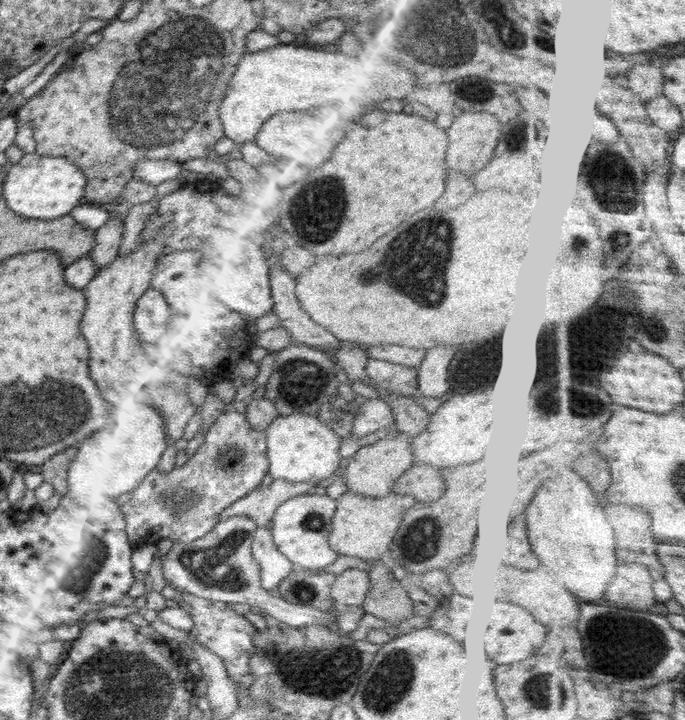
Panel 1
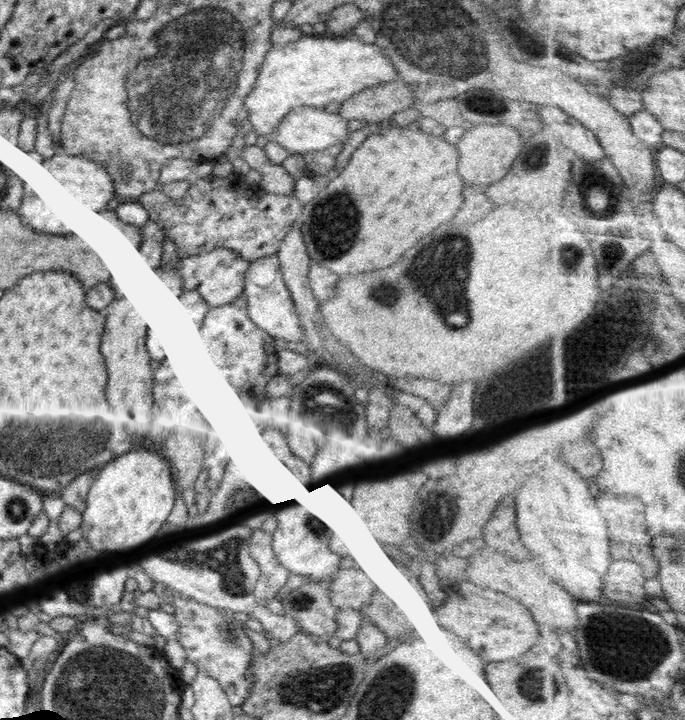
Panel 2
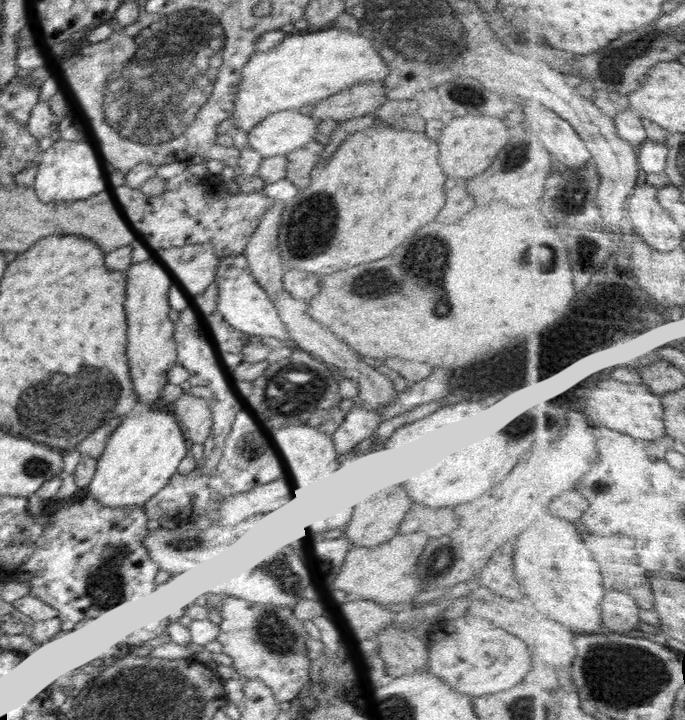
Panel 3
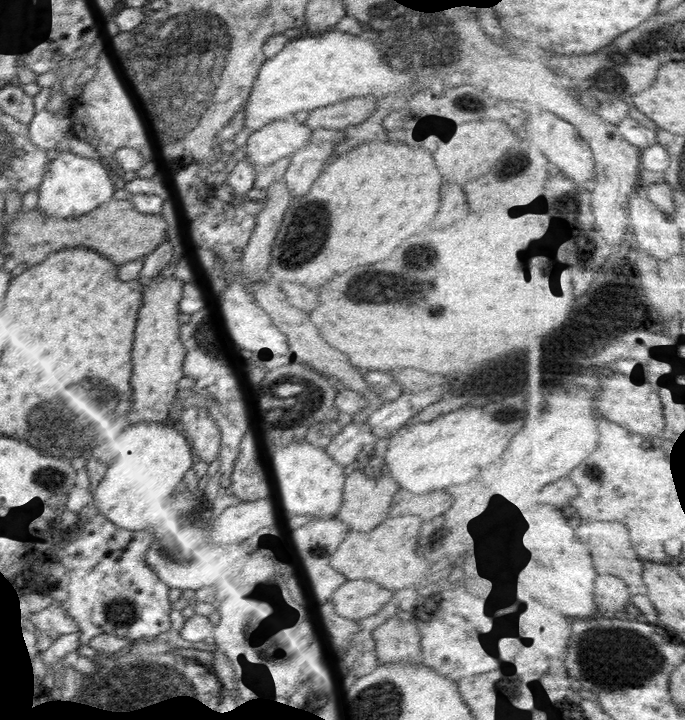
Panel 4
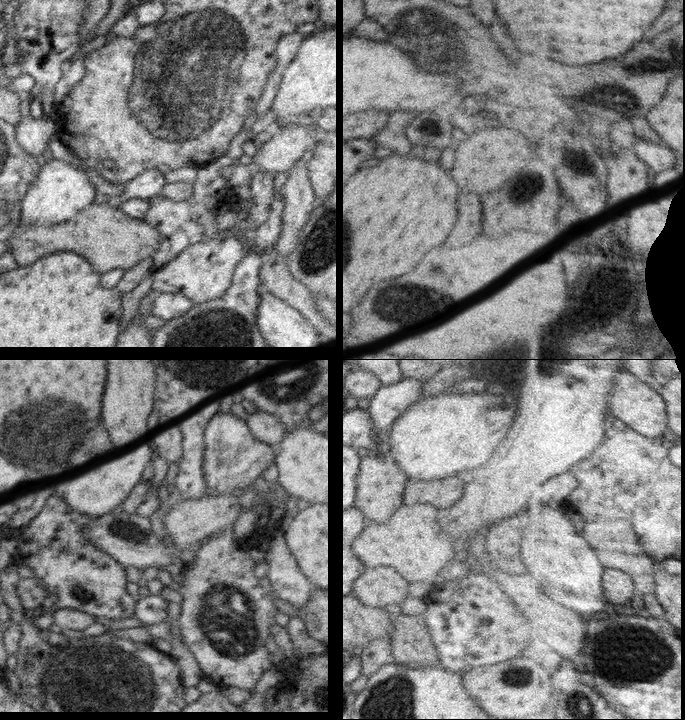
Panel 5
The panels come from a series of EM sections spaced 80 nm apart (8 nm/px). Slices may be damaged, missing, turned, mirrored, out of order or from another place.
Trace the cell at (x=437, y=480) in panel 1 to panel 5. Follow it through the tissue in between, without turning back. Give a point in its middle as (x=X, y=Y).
(x=443, y=493)

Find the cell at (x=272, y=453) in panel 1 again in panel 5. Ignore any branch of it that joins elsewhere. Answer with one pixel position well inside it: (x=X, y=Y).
(x=312, y=467)

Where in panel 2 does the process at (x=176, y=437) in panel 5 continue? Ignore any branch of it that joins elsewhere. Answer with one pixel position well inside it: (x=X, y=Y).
(x=185, y=452)

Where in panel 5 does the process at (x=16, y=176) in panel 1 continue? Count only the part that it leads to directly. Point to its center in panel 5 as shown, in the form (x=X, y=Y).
(x=62, y=191)

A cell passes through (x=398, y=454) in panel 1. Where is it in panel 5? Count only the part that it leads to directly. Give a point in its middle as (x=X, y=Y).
(x=380, y=485)

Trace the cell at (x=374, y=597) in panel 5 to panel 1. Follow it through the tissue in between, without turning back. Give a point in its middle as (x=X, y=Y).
(x=351, y=588)

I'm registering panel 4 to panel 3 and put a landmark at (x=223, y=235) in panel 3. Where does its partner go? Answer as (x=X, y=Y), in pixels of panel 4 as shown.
(x=215, y=241)

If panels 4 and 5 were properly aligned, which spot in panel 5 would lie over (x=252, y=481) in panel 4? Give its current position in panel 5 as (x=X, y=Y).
(x=214, y=473)

